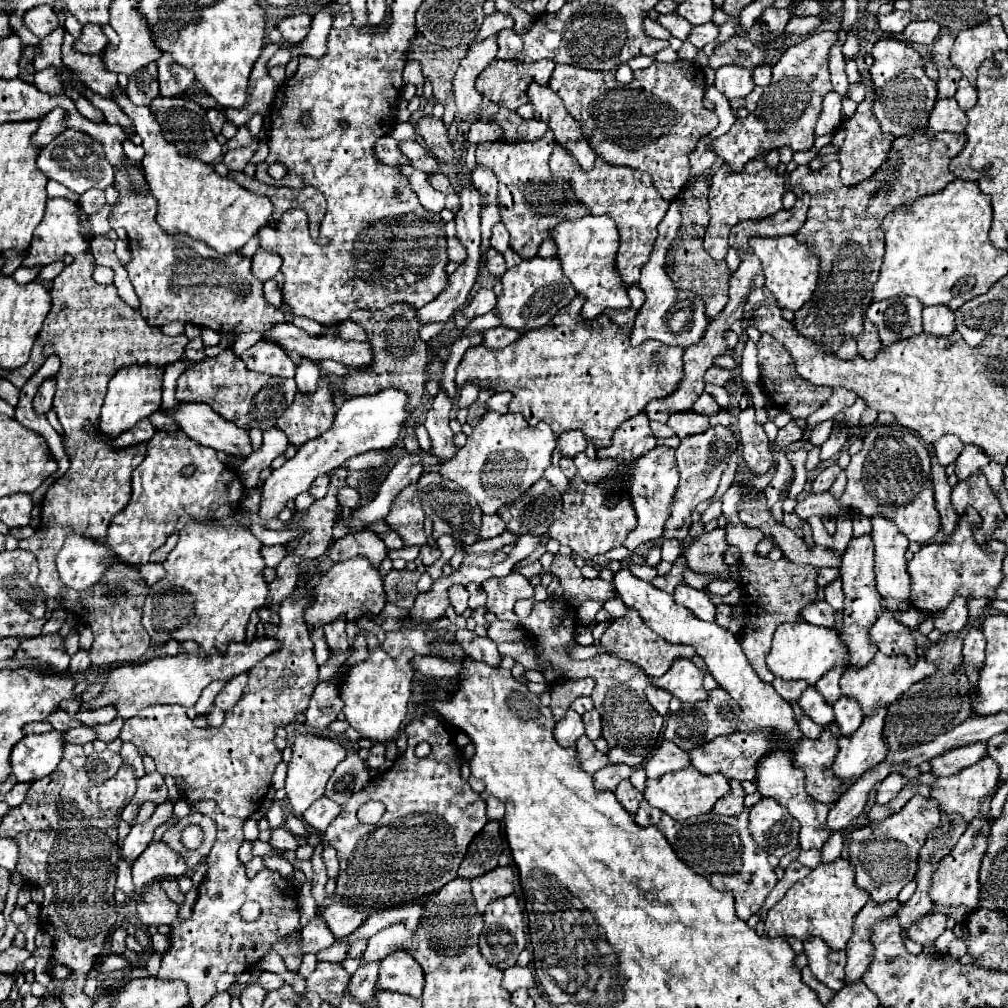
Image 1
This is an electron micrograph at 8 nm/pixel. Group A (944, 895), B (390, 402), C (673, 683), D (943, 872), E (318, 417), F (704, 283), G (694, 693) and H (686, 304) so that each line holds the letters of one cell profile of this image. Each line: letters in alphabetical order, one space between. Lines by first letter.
A D
B
C G
E
F
H

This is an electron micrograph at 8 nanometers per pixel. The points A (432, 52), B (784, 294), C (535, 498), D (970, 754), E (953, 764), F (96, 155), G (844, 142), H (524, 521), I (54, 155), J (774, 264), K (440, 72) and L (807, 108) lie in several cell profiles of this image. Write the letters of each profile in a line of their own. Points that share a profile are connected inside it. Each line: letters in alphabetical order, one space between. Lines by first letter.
A K
B J
C H
D E
F I
G
L

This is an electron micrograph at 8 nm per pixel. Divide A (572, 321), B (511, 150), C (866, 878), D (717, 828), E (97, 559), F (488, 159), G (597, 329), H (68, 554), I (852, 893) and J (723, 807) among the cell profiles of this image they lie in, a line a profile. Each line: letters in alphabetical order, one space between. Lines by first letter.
A G
B F
C
D
E H
I
J

